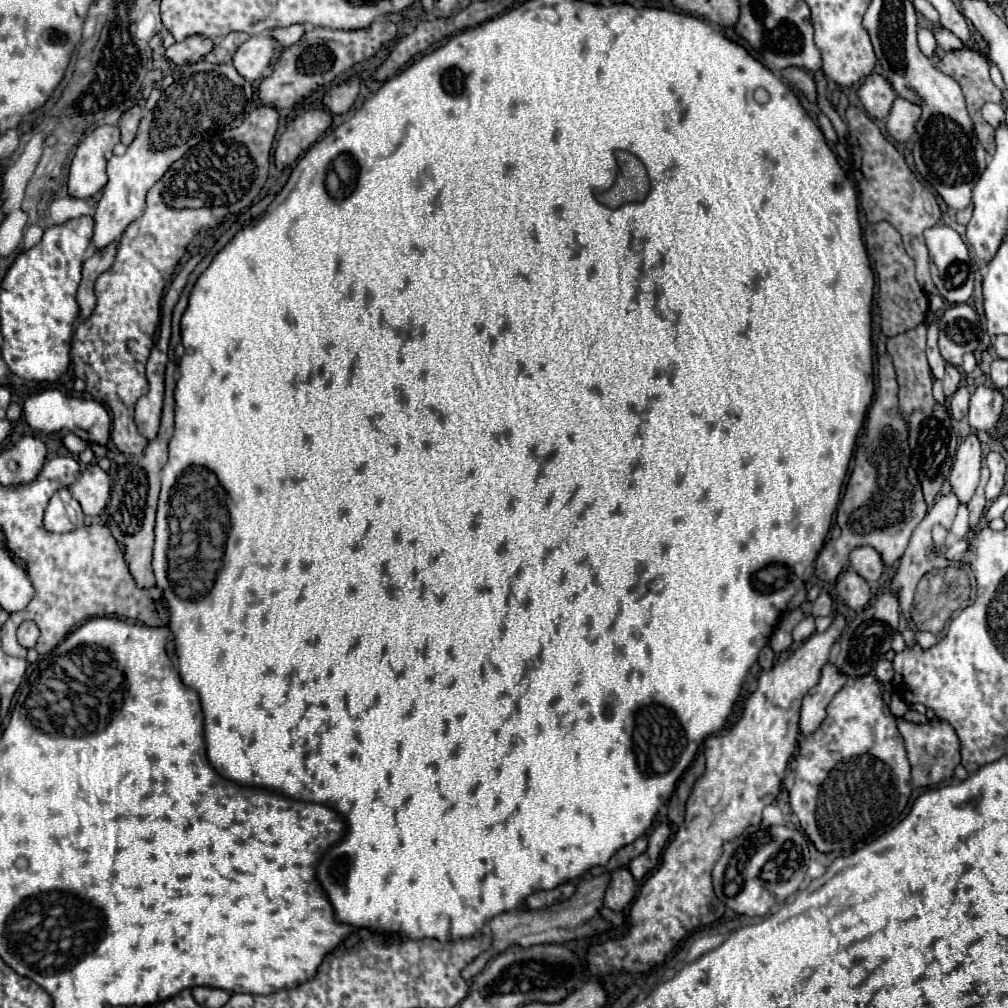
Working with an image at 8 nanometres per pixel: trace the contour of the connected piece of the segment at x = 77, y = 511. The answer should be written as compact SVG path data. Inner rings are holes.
M66 487L52 495L44 513L44 527L52 533L70 533L84 527L84 513L80 503L70 495Z

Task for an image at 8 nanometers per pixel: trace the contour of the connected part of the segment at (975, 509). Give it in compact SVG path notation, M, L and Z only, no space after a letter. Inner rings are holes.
M984 465L984 467L982 467L980 483L978 483L978 487L976 487L976 493L974 493L974 497L970 499L970 503L968 503L968 511L970 511L970 525L972 525L972 527L976 527L978 519L984 515L984 507L986 507L984 487L986 487L986 483L988 483L988 477L990 477L990 471L988 471L988 467Z

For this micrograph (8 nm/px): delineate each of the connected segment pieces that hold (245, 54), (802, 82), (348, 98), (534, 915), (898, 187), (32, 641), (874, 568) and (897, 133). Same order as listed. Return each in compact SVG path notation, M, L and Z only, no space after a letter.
M256 35L236 49L232 63L246 81L256 81L262 79L264 71L268 69L274 57L274 51L276 51L274 39L270 39L268 35Z
M790 67L790 69L782 71L782 77L790 87L802 91L808 97L808 101L812 101L812 103L816 101L816 83L808 71L802 71L798 67Z
M358 77L332 87L326 93L326 107L332 113L346 113L354 105L356 95L358 95Z
M604 873L600 877L592 877L592 879L580 879L576 885L576 891L570 899L566 901L554 901L550 907L544 909L526 909L526 911L510 911L510 913L500 913L496 917L490 919L490 931L494 937L494 943L488 951L484 951L482 955L478 955L470 965L466 965L462 969L462 977L466 981L470 981L476 973L480 973L484 969L484 965L498 953L502 953L504 949L508 949L510 945L522 945L522 947L532 947L532 945L540 945L540 943L566 943L578 937L590 937L592 933L598 933L600 929L608 929L610 923L606 923L598 909L602 907L602 899L604 899L604 891L606 885L610 883L610 873Z
M850 105L846 109L846 119L848 119L850 135L852 135L850 137L852 145L860 151L860 167L858 169L862 175L856 177L856 183L858 183L858 193L860 193L860 205L866 213L868 223L888 221L894 229L898 229L898 233L902 235L906 253L916 263L916 281L920 283L924 293L928 293L928 295L936 293L936 287L930 277L928 249L926 249L924 235L922 235L926 229L934 227L942 217L936 197L916 179L916 175L910 171L908 163L904 161L904 155L896 149L896 145L892 141L886 139L886 135L866 115L866 111L860 111Z
M24 621L20 627L18 627L18 643L26 649L32 649L36 647L36 641L38 641L38 627L32 623L32 621Z
M856 547L850 553L850 569L854 569L866 581L878 581L884 573L882 559L878 551L874 551L872 547Z
M896 99L892 111L886 121L886 129L894 141L908 141L914 133L914 123L918 121L918 103L910 103L908 99Z

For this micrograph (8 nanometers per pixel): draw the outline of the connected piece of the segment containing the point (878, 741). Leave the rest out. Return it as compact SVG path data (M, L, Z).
M862 675L862 679L848 681L830 701L822 725L814 733L804 735L800 741L794 787L790 791L792 813L798 817L802 831L820 853L852 851L854 847L864 847L898 825L910 793L910 763L906 759L904 741L896 729L896 717L892 717L888 705L882 701L878 679L874 675Z

